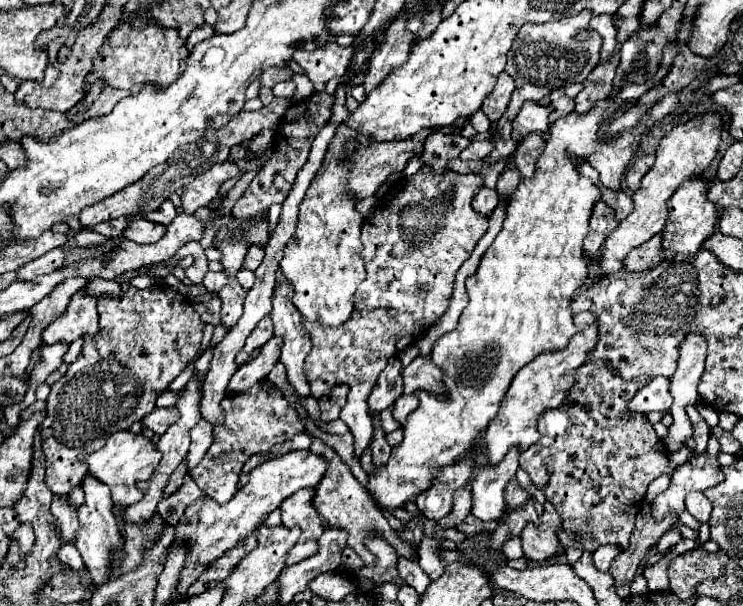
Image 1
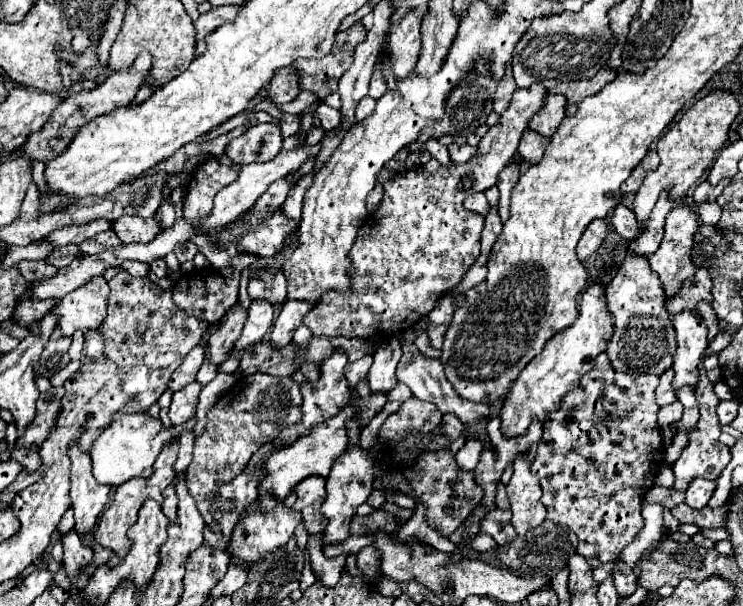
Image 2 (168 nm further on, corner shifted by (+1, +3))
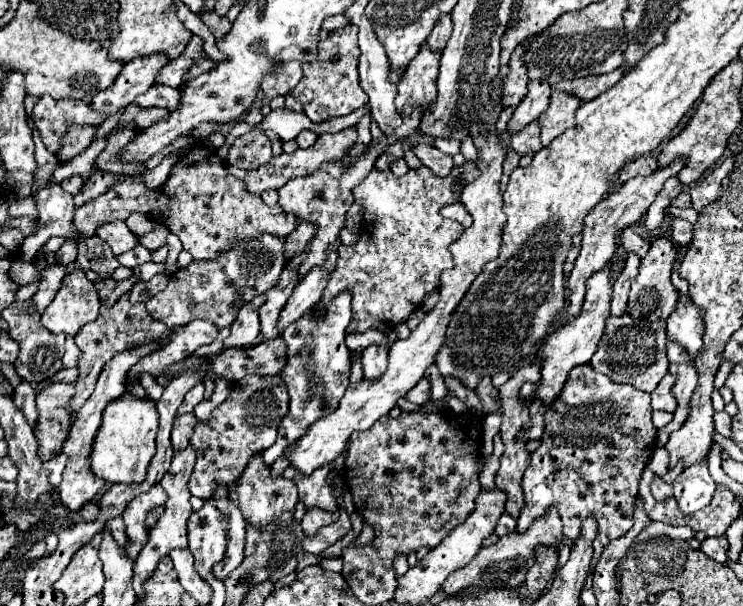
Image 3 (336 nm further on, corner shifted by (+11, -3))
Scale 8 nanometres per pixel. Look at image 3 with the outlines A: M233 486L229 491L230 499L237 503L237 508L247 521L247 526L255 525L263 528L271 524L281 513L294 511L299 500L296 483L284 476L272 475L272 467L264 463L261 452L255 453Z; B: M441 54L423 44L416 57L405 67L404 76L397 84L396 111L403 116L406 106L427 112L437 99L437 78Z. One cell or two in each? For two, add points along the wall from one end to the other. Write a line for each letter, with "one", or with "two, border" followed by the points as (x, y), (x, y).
A: one
B: one

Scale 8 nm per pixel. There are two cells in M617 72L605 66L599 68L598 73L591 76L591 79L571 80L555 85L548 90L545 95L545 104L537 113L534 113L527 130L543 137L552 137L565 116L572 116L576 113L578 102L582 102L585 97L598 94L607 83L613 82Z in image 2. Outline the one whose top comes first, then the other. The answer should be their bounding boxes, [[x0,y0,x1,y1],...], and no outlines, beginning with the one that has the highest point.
[[548,66,617,116],[527,92,566,137]]

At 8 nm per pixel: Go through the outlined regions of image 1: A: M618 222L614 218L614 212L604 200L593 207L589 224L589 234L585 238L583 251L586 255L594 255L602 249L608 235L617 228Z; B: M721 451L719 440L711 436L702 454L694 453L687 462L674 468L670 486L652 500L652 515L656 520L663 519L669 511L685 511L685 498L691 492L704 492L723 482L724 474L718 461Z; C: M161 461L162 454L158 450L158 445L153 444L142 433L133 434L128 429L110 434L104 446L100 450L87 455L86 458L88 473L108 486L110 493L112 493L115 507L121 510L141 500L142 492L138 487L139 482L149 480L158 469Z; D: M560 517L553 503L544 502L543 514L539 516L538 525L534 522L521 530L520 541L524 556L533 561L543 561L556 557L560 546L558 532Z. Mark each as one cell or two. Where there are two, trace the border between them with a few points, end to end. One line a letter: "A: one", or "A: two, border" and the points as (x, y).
A: one
B: one
C: one
D: one

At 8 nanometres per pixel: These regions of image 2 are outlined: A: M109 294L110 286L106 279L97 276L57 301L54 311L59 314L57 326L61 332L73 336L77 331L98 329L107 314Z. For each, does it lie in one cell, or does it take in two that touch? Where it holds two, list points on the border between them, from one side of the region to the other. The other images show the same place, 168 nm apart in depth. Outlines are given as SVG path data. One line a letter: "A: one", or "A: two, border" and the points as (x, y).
A: one

